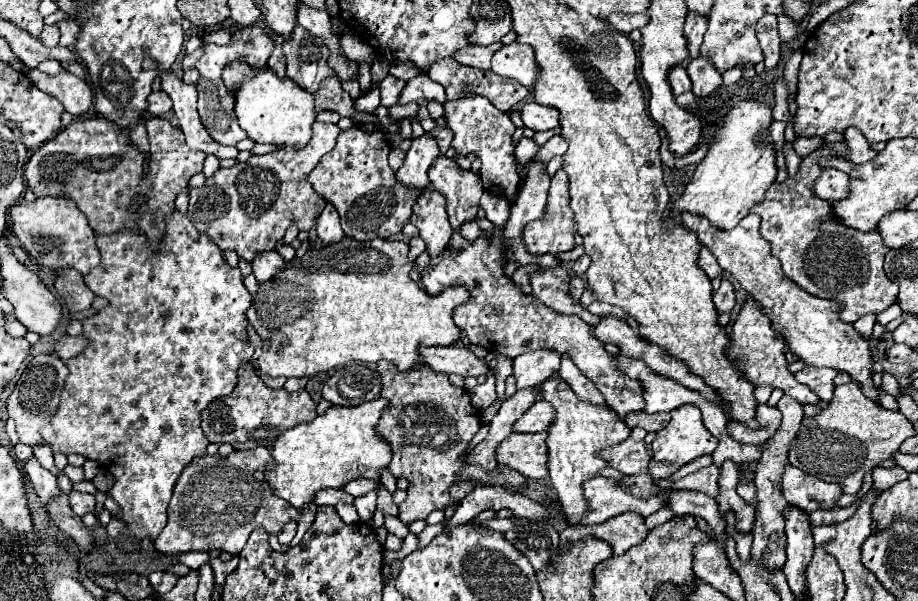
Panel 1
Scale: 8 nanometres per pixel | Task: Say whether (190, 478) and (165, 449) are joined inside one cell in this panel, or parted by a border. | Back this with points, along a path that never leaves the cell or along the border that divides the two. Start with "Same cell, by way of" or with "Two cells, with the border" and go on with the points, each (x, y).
Two cells, with the border (164, 526), (167, 524), (169, 497), (172, 497), (173, 485), (176, 484), (177, 477), (180, 477), (182, 470), (194, 458), (207, 455)

